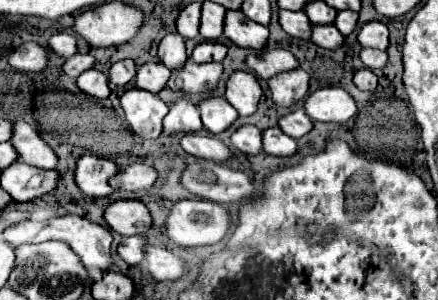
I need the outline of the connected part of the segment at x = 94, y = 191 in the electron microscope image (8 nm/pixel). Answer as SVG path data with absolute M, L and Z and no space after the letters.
M82 155L76 161L74 181L80 187L80 191L84 191L90 197L110 195L116 189L110 187L108 179L114 177L118 171L120 171L120 167L108 159L98 159L94 155Z

